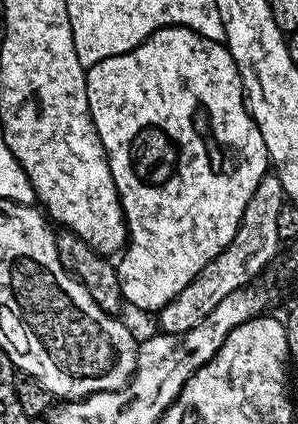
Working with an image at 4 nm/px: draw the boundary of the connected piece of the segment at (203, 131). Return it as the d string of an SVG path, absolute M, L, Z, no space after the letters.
M183 27L157 29L146 40L141 41L138 47L122 55L114 55L110 59L102 59L102 63L97 65L87 66L86 76L92 122L100 136L104 155L108 158L110 175L114 175L114 187L120 196L124 220L128 222L126 248L119 258L121 261L116 265L116 274L120 277L122 287L122 298L127 304L129 301L136 309L158 311L166 307L166 303L174 300L198 275L198 271L202 271L202 267L206 267L206 263L216 258L230 243L230 239L234 239L234 231L238 231L242 211L246 211L246 203L250 203L250 195L254 195L254 187L258 187L265 173L269 172L268 148L266 143L262 143L262 131L258 131L251 113L248 112L244 82L240 79L240 72L227 45L206 39L192 29Z

